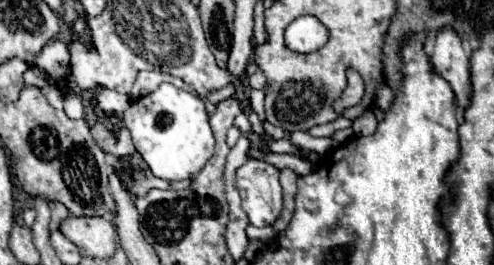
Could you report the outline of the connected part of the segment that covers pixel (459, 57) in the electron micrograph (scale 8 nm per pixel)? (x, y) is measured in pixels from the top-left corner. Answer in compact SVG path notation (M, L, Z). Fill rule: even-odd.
M442 27L430 51L434 71L454 89L456 103L466 109L470 103L470 57L464 53L460 37L452 27Z

